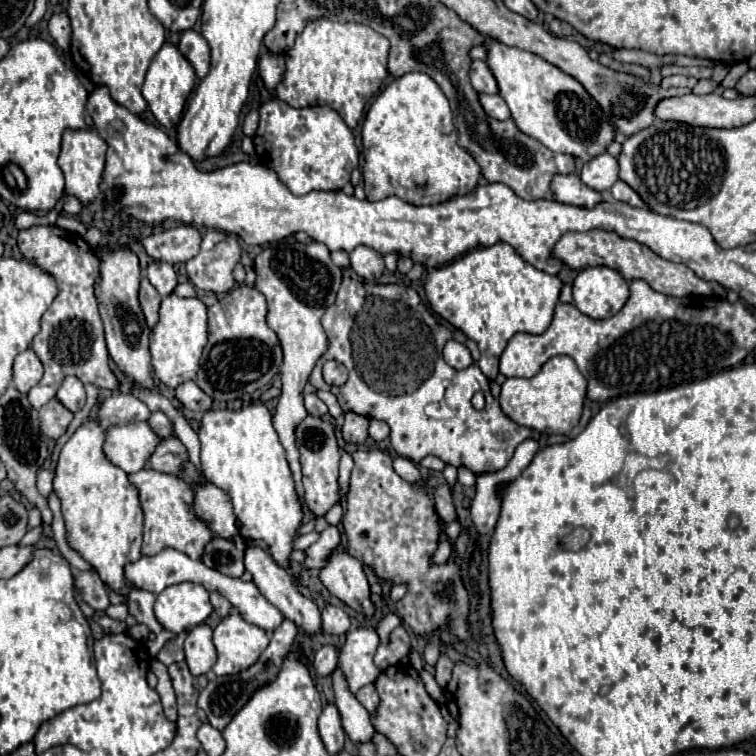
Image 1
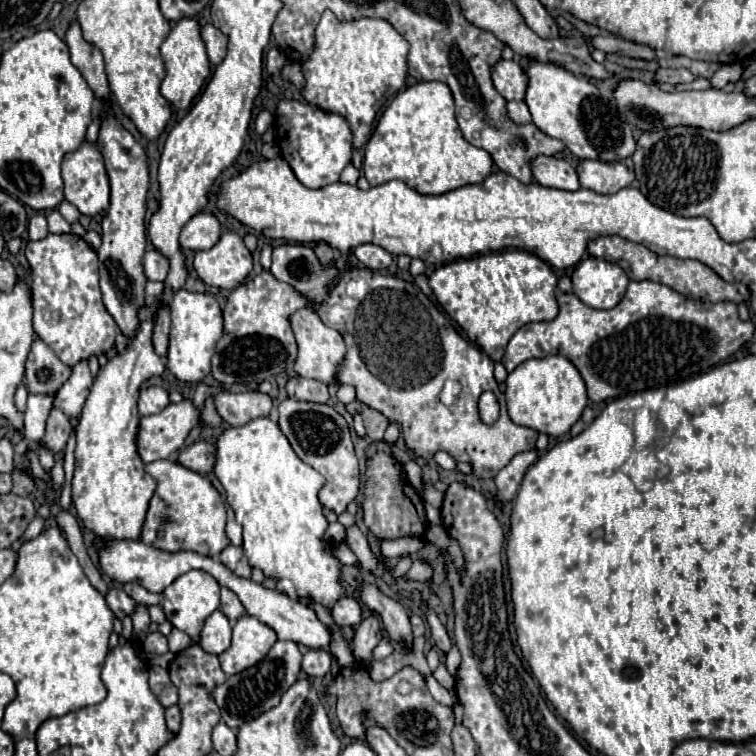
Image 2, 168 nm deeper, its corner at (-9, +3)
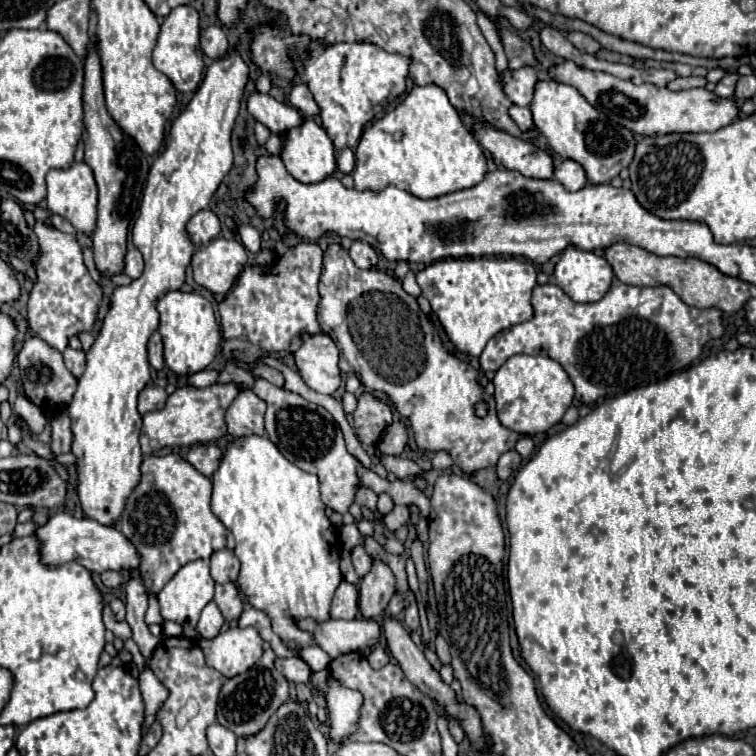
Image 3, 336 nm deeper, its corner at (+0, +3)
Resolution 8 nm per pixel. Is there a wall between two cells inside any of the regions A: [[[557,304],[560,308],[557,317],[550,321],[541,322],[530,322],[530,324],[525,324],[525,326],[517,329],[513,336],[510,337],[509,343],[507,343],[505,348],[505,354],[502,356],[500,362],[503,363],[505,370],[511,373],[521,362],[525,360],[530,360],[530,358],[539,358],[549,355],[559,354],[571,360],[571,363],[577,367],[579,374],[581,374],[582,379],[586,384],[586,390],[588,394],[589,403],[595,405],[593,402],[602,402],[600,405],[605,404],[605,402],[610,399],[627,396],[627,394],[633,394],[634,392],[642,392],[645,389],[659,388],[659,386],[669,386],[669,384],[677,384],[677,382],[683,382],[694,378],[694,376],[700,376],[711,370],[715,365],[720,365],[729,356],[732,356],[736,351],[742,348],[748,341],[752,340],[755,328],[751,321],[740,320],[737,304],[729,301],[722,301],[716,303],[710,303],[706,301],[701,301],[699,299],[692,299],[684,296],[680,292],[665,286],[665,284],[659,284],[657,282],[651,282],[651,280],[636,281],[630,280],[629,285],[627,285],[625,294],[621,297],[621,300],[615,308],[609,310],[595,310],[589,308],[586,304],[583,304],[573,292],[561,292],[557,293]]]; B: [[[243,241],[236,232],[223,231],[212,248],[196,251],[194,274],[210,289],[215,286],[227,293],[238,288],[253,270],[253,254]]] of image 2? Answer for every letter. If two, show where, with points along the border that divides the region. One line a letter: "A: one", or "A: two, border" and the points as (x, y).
A: one
B: one

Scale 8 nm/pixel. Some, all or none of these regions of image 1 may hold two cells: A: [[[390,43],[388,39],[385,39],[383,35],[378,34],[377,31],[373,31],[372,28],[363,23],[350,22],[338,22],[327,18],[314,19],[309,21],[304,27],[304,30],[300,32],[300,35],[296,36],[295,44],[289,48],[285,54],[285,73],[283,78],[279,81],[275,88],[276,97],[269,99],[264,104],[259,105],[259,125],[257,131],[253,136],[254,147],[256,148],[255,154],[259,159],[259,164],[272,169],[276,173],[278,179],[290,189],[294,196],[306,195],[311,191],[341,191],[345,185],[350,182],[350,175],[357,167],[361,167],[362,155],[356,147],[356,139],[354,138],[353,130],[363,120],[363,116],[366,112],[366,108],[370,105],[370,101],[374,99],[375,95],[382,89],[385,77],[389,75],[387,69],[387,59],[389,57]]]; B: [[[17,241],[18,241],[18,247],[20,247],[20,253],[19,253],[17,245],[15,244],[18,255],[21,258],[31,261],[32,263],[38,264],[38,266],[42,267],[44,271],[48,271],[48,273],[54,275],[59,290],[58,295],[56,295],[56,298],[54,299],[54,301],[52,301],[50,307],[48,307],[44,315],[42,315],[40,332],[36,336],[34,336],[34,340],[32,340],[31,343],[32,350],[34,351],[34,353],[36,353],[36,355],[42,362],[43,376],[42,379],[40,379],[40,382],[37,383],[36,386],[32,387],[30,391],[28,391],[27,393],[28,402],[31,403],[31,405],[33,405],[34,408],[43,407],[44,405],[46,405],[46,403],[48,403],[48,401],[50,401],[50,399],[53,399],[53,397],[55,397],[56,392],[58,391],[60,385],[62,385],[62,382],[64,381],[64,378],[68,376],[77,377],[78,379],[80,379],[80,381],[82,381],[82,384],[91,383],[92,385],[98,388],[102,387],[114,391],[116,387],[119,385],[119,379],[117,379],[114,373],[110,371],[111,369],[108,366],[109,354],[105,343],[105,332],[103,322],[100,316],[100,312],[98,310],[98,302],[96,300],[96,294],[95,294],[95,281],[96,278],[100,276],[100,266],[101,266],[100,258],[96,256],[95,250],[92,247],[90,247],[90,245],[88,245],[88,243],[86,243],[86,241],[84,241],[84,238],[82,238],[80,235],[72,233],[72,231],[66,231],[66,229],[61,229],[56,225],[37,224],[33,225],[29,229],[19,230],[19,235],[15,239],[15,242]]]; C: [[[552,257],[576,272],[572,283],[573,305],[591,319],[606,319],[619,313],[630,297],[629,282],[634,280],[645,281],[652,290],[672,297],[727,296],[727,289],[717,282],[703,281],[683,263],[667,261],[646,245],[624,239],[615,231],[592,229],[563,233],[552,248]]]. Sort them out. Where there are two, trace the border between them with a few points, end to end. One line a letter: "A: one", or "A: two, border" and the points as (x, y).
A: two, border (275, 97), (295, 107), (328, 104), (352, 130)
B: one
C: two, border (576, 273), (586, 266), (609, 266), (615, 269), (628, 282)

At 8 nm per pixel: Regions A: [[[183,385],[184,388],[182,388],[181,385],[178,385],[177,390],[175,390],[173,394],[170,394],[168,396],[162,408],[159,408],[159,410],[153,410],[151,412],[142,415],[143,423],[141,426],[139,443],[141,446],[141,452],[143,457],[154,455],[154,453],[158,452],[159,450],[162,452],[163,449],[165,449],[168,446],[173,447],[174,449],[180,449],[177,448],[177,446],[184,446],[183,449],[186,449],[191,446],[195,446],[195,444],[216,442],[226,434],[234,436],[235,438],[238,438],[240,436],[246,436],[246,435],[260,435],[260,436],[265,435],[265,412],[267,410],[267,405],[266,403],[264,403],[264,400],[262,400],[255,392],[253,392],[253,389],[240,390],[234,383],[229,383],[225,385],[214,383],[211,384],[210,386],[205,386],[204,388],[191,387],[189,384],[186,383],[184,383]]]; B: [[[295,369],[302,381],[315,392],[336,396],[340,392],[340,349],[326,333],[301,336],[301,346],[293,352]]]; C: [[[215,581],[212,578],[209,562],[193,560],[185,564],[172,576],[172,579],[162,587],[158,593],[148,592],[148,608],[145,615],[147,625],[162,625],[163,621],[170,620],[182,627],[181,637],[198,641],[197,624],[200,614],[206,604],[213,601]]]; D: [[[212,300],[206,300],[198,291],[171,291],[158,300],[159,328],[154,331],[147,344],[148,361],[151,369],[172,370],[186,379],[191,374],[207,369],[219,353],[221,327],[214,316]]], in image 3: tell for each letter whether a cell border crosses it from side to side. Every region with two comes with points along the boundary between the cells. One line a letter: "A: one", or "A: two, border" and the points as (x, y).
A: two, border (239, 389), (227, 406), (223, 416), (227, 433)
B: one
C: two, border (157, 593), (158, 609), (163, 620)
D: two, border (158, 329), (162, 348), (165, 367)

